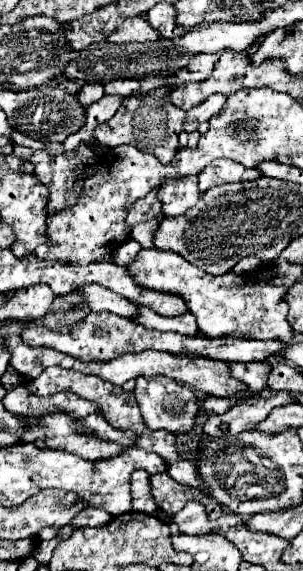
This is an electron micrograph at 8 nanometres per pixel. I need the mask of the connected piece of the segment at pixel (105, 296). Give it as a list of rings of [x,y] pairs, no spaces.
[[[99,284],[79,288],[77,292],[81,292],[87,298],[89,308],[93,312],[113,312],[113,314],[125,316],[125,318],[135,318],[137,316],[137,306],[133,302],[125,300],[123,296],[117,296],[115,292],[103,288]]]

